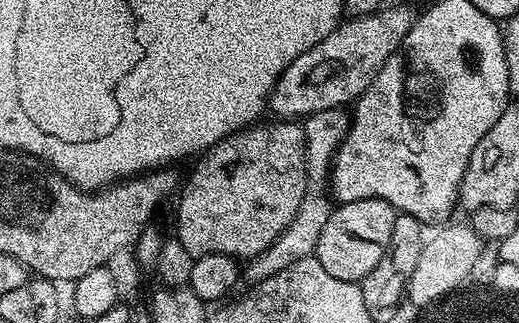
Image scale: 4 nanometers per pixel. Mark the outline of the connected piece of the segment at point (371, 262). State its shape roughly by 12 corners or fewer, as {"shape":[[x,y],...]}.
{"shape":[[380,199],[338,204],[314,258],[362,282],[388,249],[399,214]]}

